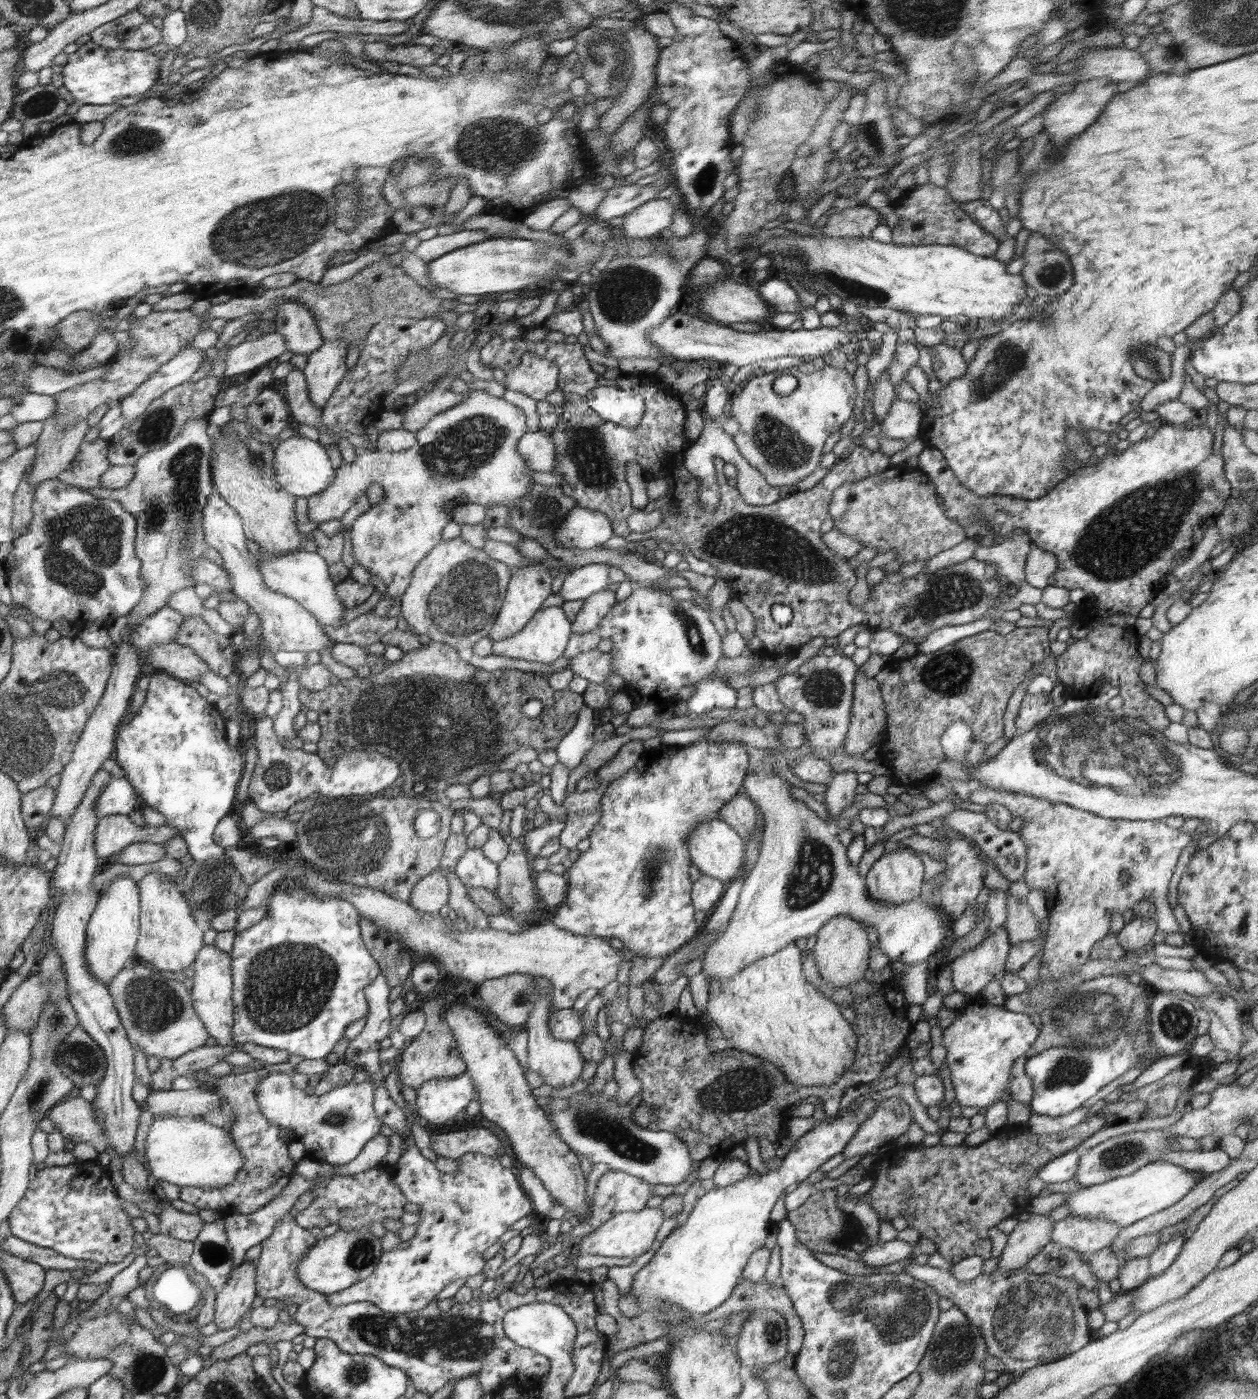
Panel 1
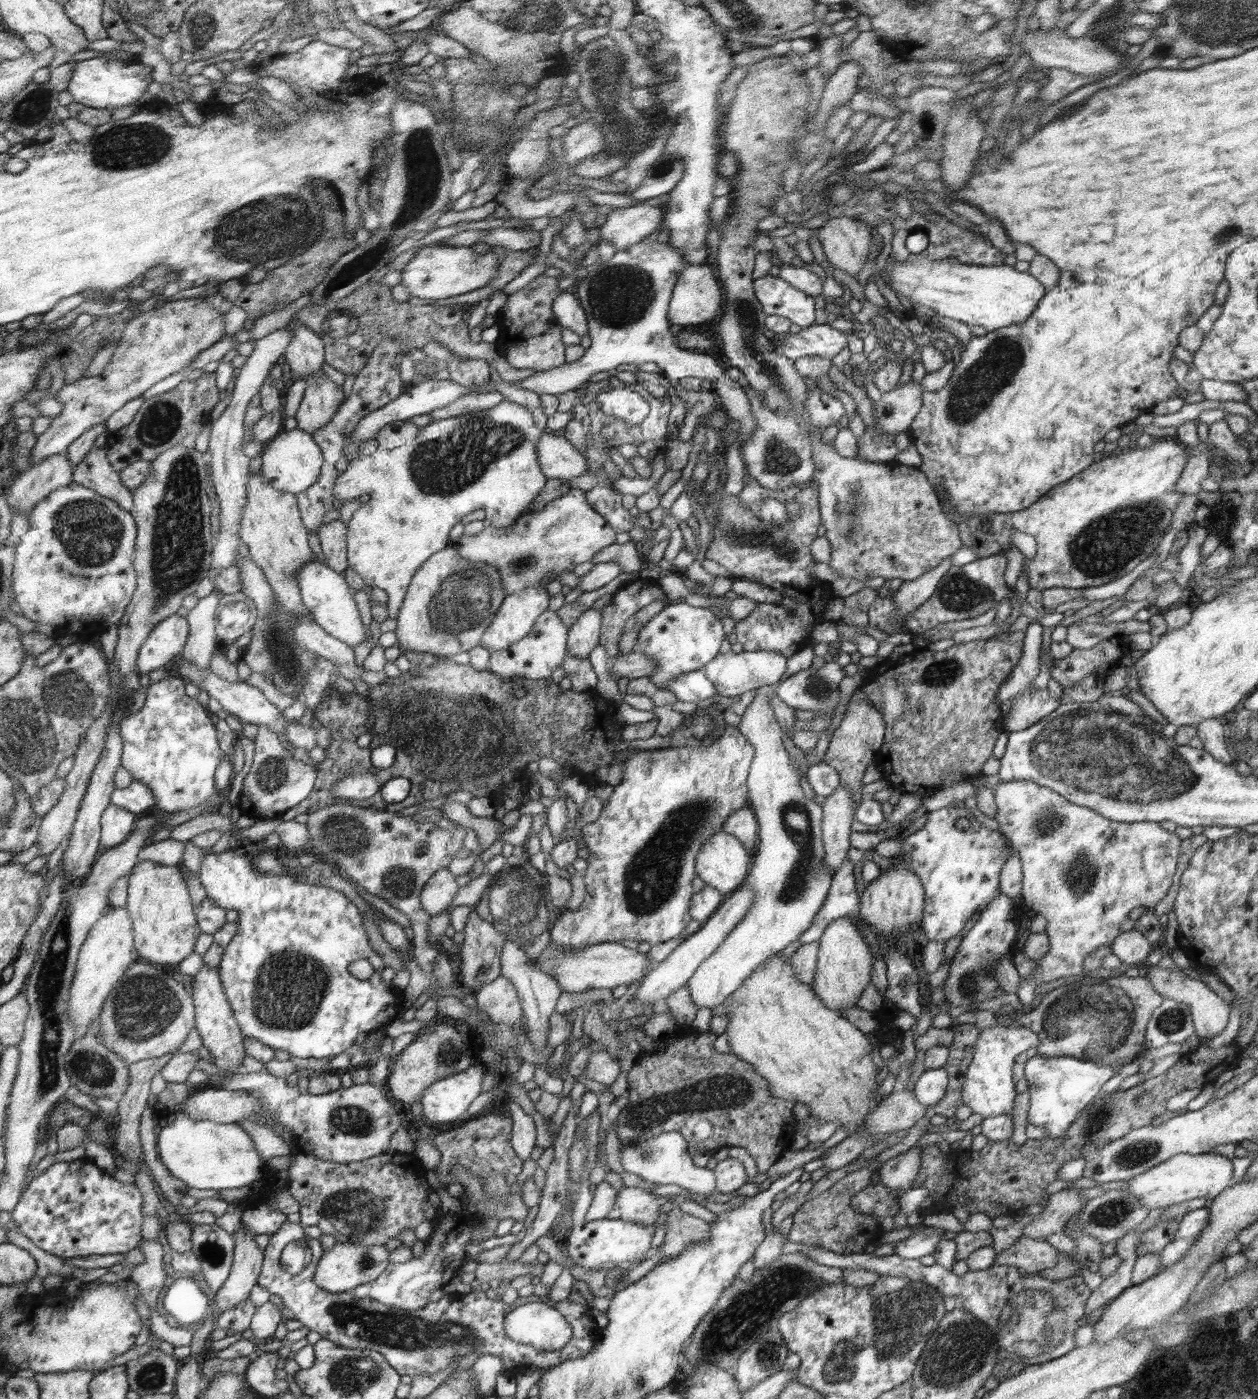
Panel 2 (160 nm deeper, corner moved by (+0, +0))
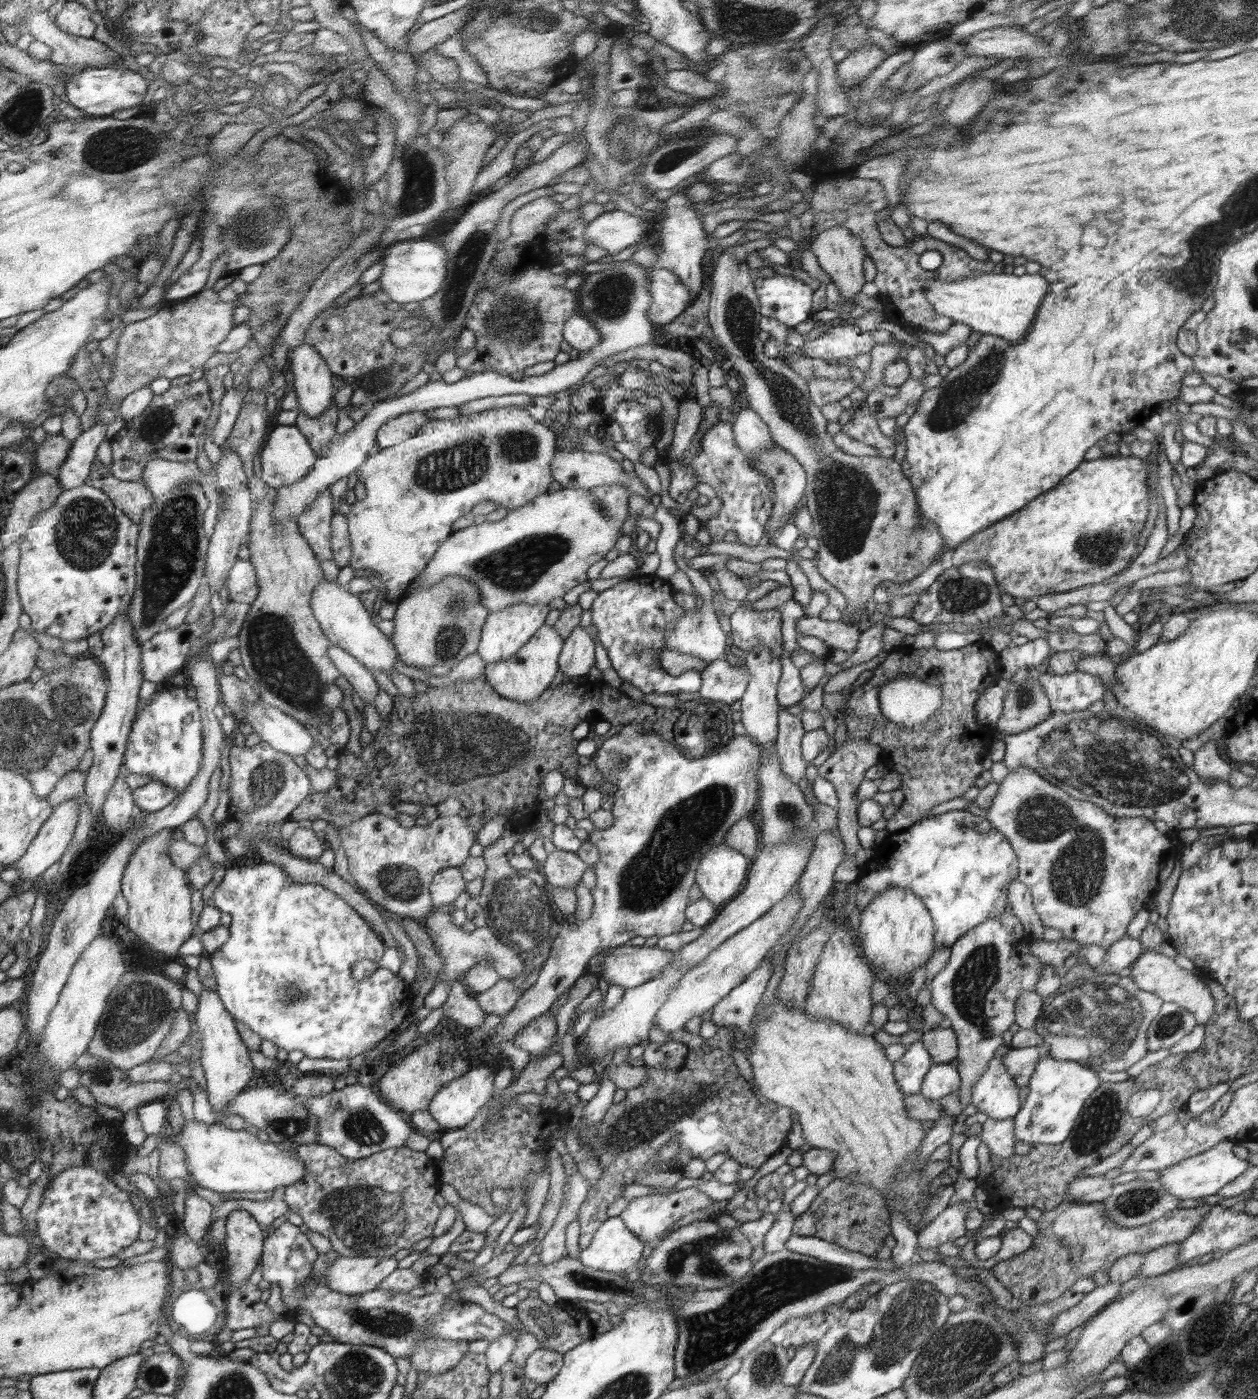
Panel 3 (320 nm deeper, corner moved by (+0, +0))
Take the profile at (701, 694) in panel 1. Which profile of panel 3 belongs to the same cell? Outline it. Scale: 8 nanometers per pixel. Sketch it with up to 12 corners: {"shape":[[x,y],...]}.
{"shape":[[661,576],[599,592],[592,626],[622,682],[695,693],[701,673],[658,664],[684,615]]}

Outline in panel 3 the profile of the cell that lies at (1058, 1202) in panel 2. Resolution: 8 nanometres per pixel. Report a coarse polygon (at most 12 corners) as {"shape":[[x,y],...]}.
{"shape":[[1105,1175],[1076,1177],[1066,1200],[1102,1203],[1111,1196]]}

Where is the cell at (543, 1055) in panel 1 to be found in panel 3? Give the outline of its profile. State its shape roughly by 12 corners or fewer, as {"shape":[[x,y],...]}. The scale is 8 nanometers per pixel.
{"shape":[[450,912],[422,921],[443,958],[423,1001],[446,1002],[453,983],[481,961],[502,979],[525,974],[520,953],[488,925],[467,932]]}

